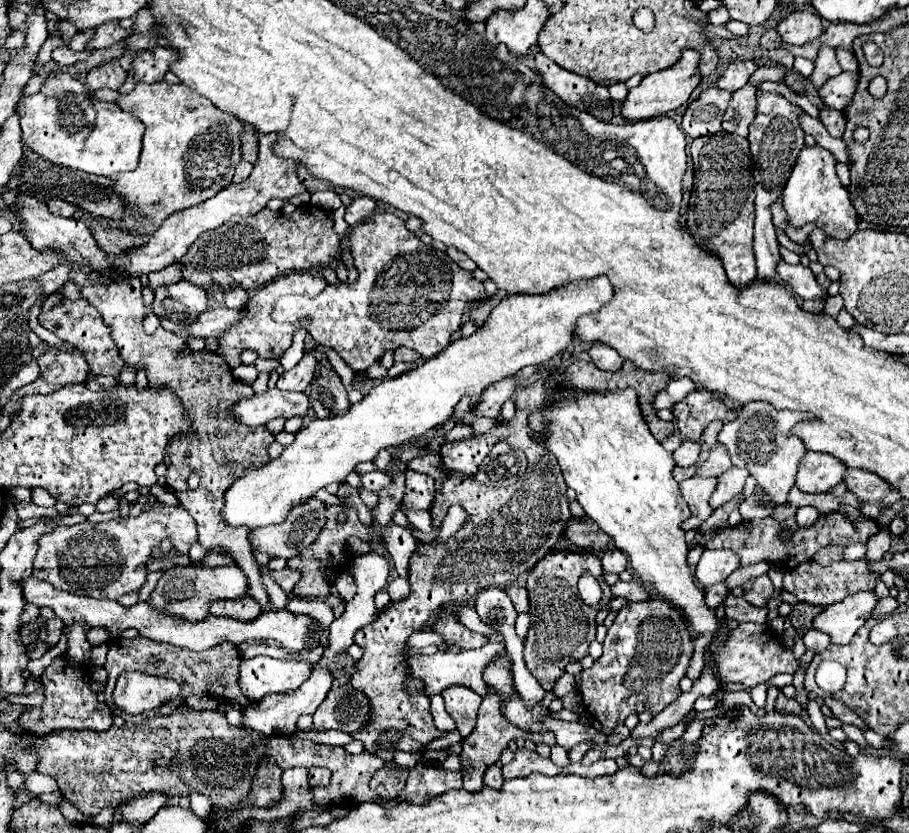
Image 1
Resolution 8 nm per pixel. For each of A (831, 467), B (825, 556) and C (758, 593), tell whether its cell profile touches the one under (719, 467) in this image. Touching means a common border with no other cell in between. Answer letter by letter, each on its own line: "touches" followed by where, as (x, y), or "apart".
A: apart
B: apart
C: apart

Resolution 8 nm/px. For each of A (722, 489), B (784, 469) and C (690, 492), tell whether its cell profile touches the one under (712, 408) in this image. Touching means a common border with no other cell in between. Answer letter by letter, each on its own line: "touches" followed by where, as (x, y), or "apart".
A: apart
B: touches (733, 419)
C: apart

